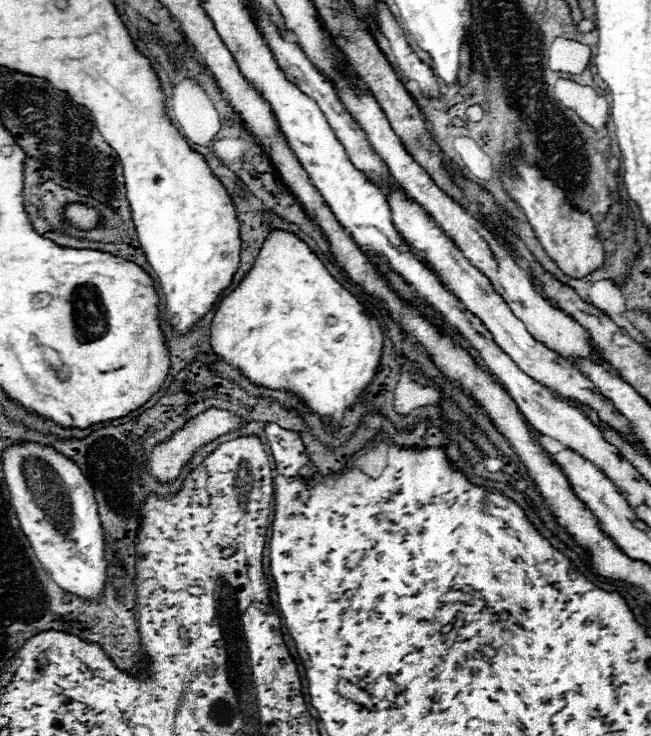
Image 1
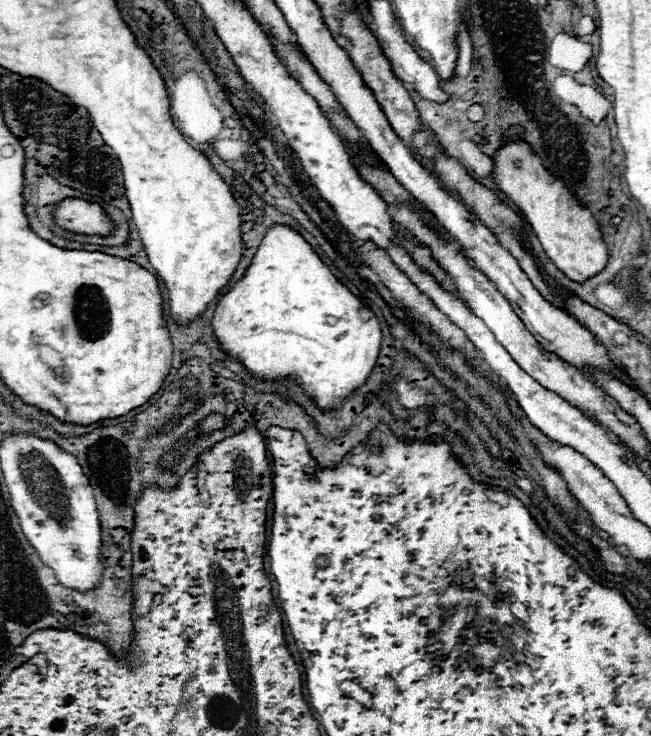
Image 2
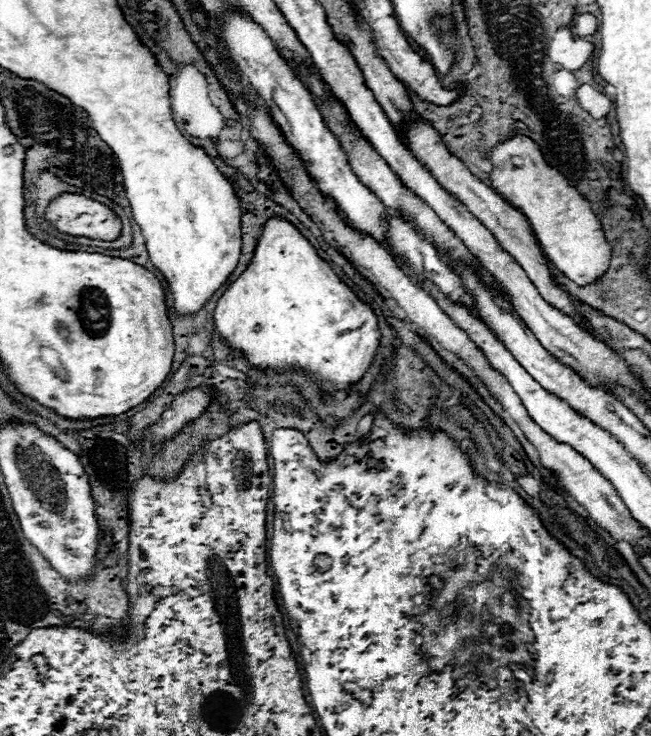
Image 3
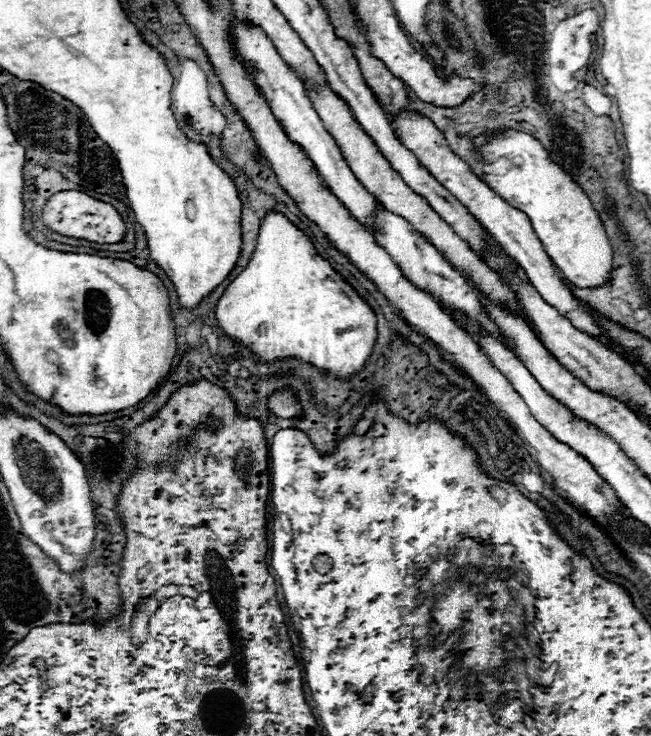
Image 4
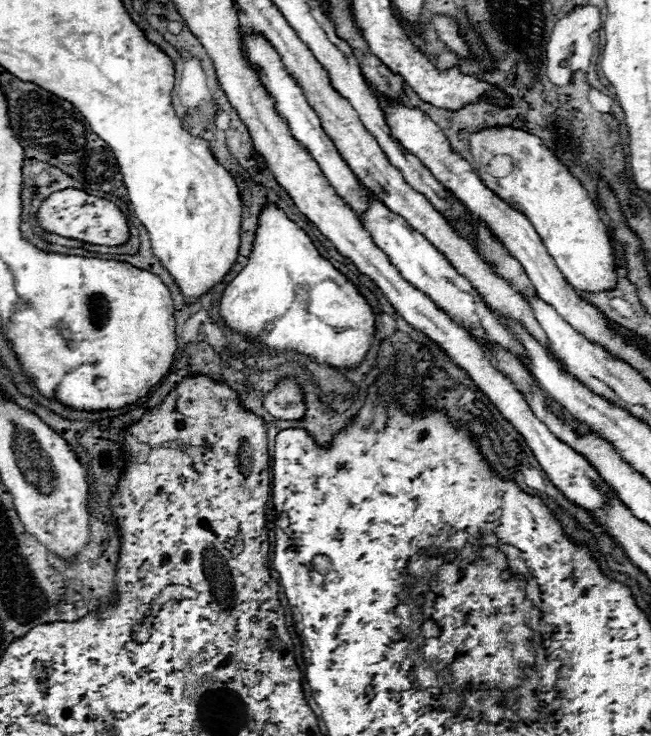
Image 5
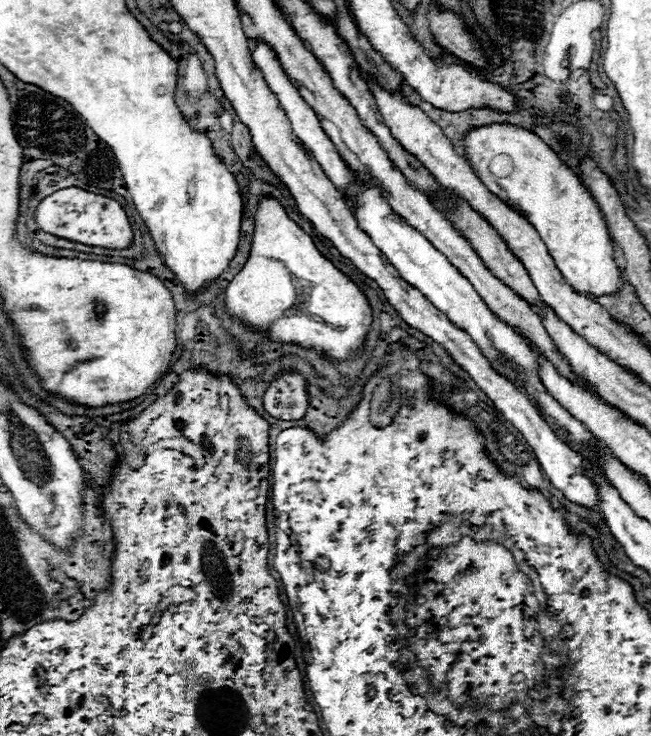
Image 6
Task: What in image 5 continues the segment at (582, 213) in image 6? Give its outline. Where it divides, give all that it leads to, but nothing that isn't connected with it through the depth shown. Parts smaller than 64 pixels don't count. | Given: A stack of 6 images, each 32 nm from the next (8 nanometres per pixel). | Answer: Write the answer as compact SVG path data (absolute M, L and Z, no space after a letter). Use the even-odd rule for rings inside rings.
M488 128L472 134L470 150L482 182L506 204L526 214L568 284L576 290L590 292L606 290L616 284L614 250L592 198L538 136L514 128ZM496 156L510 156L512 160L512 172L504 178L486 172L486 166Z

